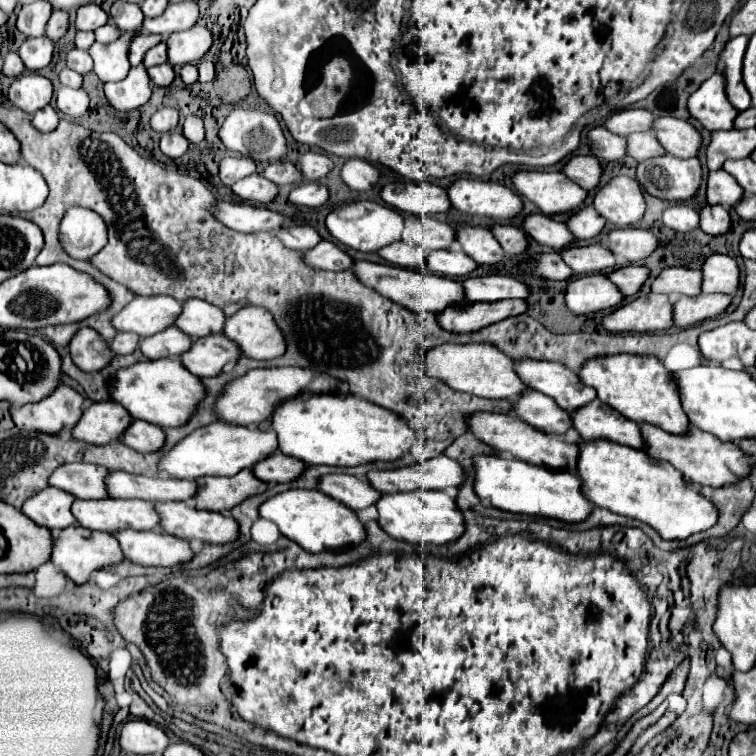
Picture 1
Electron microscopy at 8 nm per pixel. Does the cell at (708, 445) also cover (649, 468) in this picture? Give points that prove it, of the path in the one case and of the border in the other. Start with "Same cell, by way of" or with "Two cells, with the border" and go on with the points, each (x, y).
Two cells, with the border (645, 450), (648, 456), (672, 464), (676, 470), (682, 472), (684, 480), (687, 480), (689, 483)

